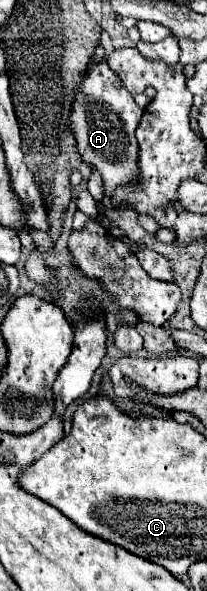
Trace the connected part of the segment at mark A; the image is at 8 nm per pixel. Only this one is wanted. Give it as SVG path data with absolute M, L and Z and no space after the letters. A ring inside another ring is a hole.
M106 61L88 65L86 77L72 107L72 129L76 131L76 143L82 159L86 163L92 163L102 173L108 195L112 195L118 185L130 185L136 181L134 171L138 143L134 131L140 123L142 113L142 107L136 105L134 97L124 89L124 85L116 77L116 73L110 71Z

